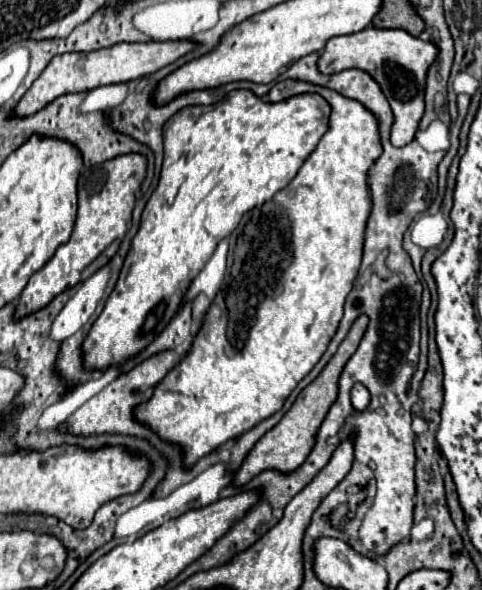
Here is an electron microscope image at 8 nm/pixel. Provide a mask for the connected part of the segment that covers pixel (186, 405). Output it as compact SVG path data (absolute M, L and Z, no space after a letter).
M281 80L277 82L267 98L269 102L279 102L285 100L289 96L295 94L303 94L303 92L315 92L321 94L329 104L331 104L331 120L329 120L329 130L323 134L321 142L317 144L317 148L309 154L309 158L303 162L303 166L299 168L297 176L281 190L277 192L269 202L265 202L263 206L257 206L255 210L249 210L247 214L243 214L239 226L231 232L229 236L229 254L227 254L227 272L223 278L223 284L205 316L205 322L199 330L199 334L193 340L191 352L187 352L187 356L157 384L153 396L149 402L141 404L135 410L135 418L147 426L151 426L163 440L167 442L175 442L183 448L185 452L185 462L187 466L193 466L195 460L199 460L201 456L213 452L215 448L219 448L223 442L227 442L229 438L241 436L243 432L247 432L249 428L253 428L255 424L259 424L261 420L269 418L271 414L275 414L277 410L281 410L281 406L285 404L287 396L291 394L291 390L313 370L313 366L319 362L319 358L323 356L323 352L327 350L327 344L331 342L331 338L337 332L337 326L343 318L343 304L347 294L351 292L353 280L359 272L361 266L361 258L363 258L363 242L365 242L365 228L367 228L367 218L371 214L371 192L369 192L369 184L367 184L367 170L371 168L371 164L381 156L383 146L381 146L381 138L379 138L379 118L375 118L375 114L371 114L371 110L367 110L361 102L355 102L351 98L343 98L343 94L335 94L335 90L327 90L323 86L311 86L309 82L299 82L299 80Z

